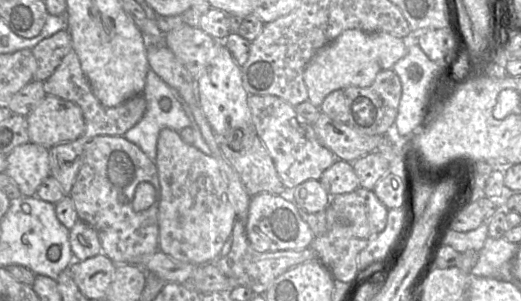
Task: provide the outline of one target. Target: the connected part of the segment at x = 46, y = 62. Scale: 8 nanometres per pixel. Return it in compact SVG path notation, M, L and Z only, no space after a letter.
M67 29L42 40L33 49L35 58L34 81L46 81L72 50L72 39Z

